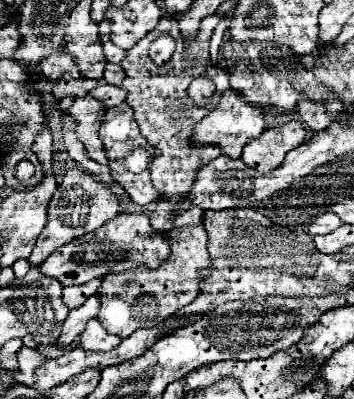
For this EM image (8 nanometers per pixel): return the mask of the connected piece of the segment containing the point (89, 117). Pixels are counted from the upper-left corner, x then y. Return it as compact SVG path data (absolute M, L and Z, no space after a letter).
M92 96L76 98L66 112L76 119L77 137L84 144L84 150L88 152L88 156L98 164L108 164L108 158L104 154L99 138L100 124L105 114L102 103L94 100Z

